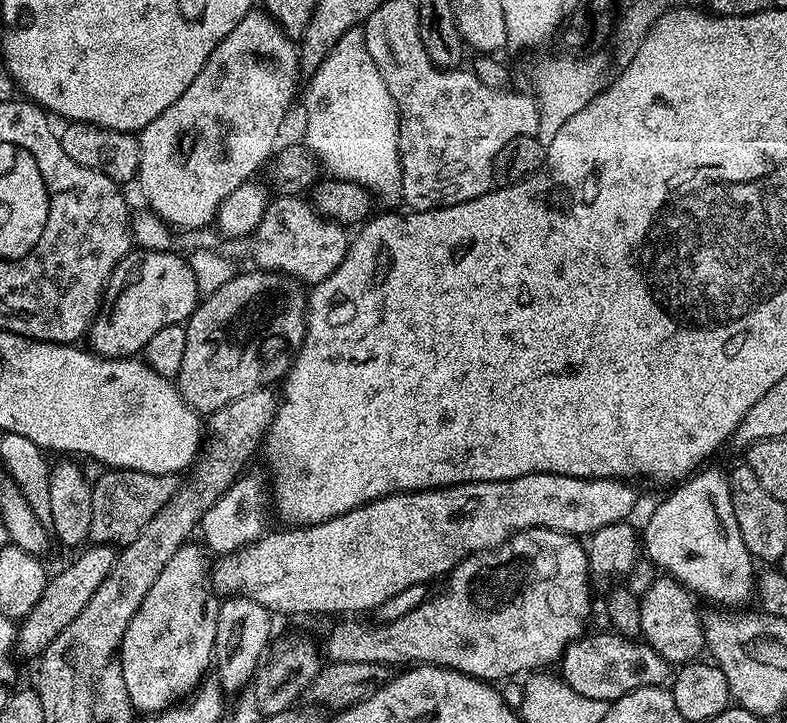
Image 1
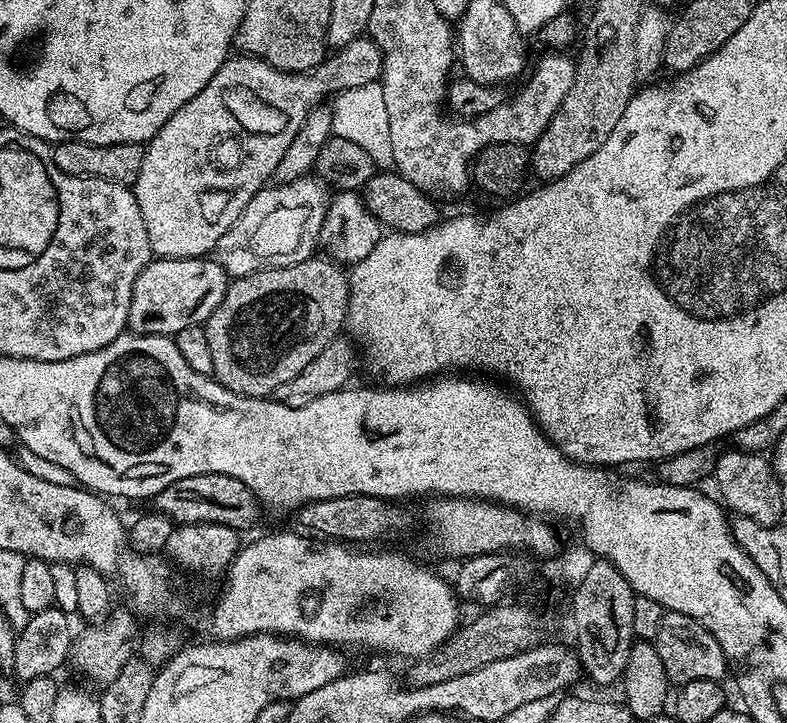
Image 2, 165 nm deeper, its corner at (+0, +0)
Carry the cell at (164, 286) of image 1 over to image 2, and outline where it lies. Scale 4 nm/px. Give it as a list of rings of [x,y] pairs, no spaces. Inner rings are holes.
[[[198,256],[181,260],[152,259],[132,287],[128,328],[137,336],[154,334],[174,338],[186,326],[203,326],[210,314],[214,314],[218,302],[222,302],[230,283],[229,269],[219,259],[212,259]]]

